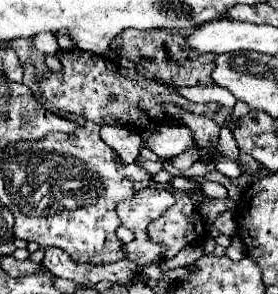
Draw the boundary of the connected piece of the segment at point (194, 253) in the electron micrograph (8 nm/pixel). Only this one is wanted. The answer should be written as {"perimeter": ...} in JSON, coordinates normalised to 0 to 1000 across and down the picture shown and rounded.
{"perimeter":[[[673,833],[622,881],[586,891],[576,912],[594,929],[615,915],[680,905],[716,884],[727,867],[730,847],[723,833]]]}

